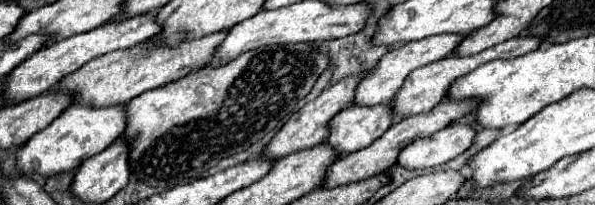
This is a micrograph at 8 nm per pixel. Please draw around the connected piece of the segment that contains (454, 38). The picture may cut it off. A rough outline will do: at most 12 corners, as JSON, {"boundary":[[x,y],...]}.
{"boundary":[[437,35],[385,53],[349,105],[387,105],[405,77],[445,59],[463,35]]}

